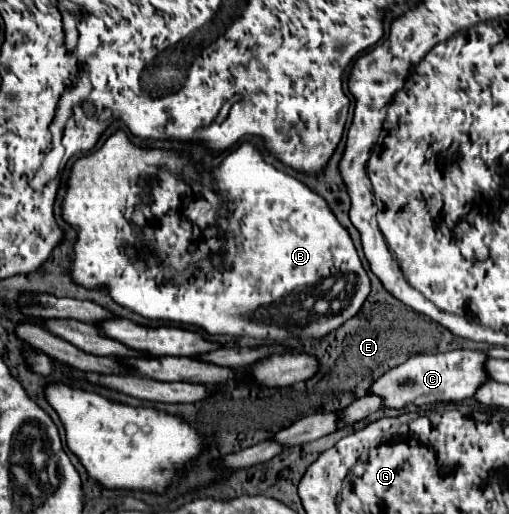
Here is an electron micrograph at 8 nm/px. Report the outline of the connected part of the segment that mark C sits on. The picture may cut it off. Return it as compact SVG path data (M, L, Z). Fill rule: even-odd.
M449 351L437 355L413 355L405 363L393 367L389 373L373 381L373 387L367 395L377 395L385 403L385 409L403 409L403 407L421 407L441 401L463 401L473 397L477 387L487 379L485 359L481 351Z

